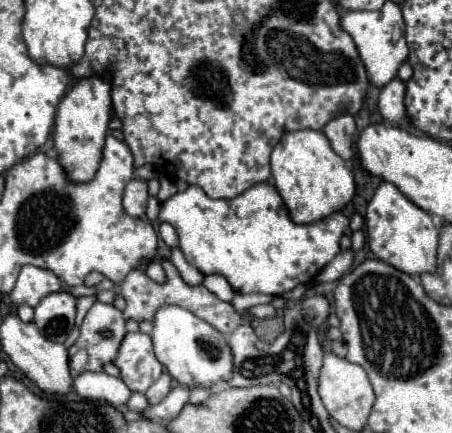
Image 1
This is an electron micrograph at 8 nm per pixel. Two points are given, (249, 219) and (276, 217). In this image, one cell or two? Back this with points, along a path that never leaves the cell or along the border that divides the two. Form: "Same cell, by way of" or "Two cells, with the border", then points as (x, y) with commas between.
Same cell, by way of (262, 225)

